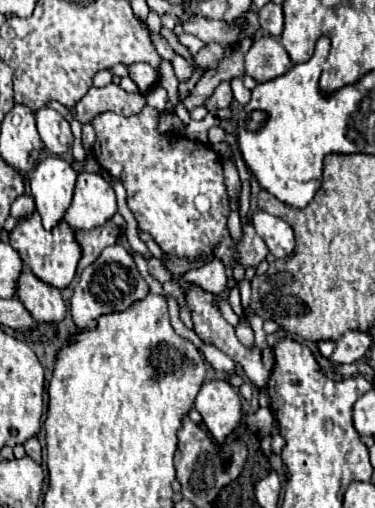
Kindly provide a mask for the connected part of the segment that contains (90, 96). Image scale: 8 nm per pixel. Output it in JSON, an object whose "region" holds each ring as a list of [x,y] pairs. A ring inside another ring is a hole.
{"region":[[[110,83],[106,87],[90,87],[88,93],[74,105],[74,109],[64,107],[60,103],[47,103],[48,107],[54,107],[66,121],[80,121],[90,123],[98,113],[114,111],[118,115],[130,117],[134,113],[140,113],[146,105],[146,99],[142,93],[126,93],[122,87]]]}

